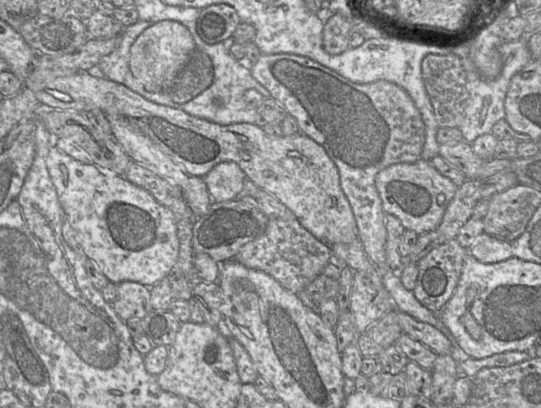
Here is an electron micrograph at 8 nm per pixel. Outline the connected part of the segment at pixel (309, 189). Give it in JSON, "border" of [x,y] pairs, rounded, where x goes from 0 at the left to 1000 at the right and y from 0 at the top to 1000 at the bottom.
{"border":[[[140,174],[128,184],[109,186],[83,206],[67,228],[67,238],[74,252],[107,270],[153,277],[181,265],[194,279],[216,279],[235,292],[351,431],[375,436],[401,402],[416,395],[434,397],[460,441],[534,510],[555,549],[590,591],[616,600],[647,598],[664,588],[658,539],[649,502],[630,461],[623,407],[593,355],[560,326],[510,336],[494,328],[473,304],[405,306],[349,282],[338,270],[279,250],[233,211],[205,199],[174,174]]]}

